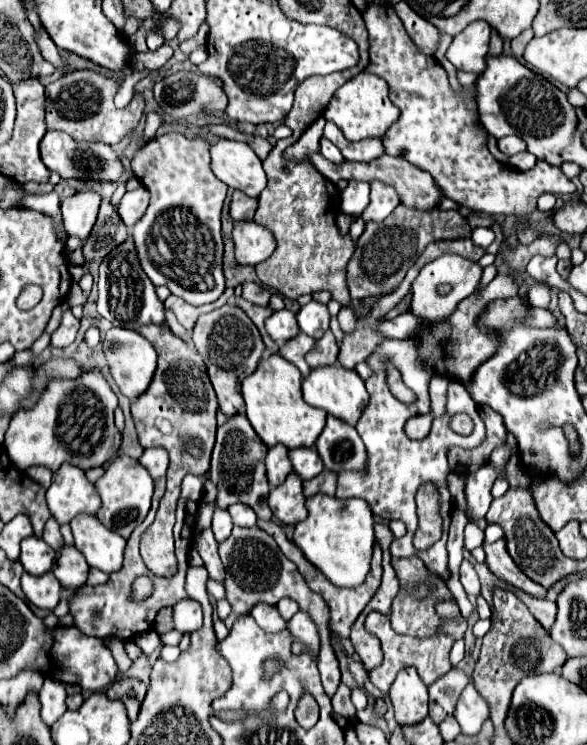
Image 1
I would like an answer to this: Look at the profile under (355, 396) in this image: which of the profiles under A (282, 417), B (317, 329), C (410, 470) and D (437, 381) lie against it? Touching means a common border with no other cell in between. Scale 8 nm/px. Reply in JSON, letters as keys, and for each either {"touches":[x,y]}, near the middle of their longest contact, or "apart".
{"A":{"touches":[308,403]},"B":"apart","C":{"touches":[366,404]},"D":"apart"}

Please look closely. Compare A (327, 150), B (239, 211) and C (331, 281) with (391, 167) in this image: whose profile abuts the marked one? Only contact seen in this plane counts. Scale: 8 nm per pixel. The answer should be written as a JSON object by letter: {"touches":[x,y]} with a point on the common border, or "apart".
{"A":{"touches":[330,160]},"B":"apart","C":{"touches":[322,174]}}

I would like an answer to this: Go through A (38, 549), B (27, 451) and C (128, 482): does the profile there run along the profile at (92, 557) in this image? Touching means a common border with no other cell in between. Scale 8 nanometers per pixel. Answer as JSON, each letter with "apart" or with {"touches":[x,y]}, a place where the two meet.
{"A":"apart","B":"apart","C":{"touches":[108,528]}}

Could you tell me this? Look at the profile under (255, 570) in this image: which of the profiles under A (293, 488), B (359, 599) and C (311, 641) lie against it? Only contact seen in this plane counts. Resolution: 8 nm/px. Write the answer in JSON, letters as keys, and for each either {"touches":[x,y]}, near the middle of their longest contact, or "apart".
{"A":"apart","B":{"touches":[299,574]},"C":{"touches":[316,631]}}

